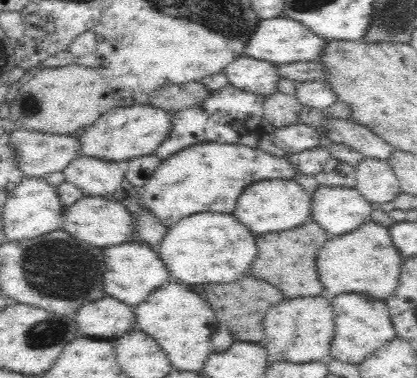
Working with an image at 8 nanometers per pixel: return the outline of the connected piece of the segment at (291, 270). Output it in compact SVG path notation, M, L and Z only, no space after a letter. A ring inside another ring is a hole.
M314 222L298 226L289 231L280 231L276 234L262 234L262 236L256 238L258 256L252 262L252 274L254 276L262 276L260 280L266 280L272 286L280 288L280 292L286 298L318 296L322 292L322 284L318 282L318 274L316 274L316 252L318 252L318 248L324 246L324 242L326 242L326 232ZM294 258L296 260L300 258L300 266L292 266ZM302 280L304 280L304 290L300 286Z

